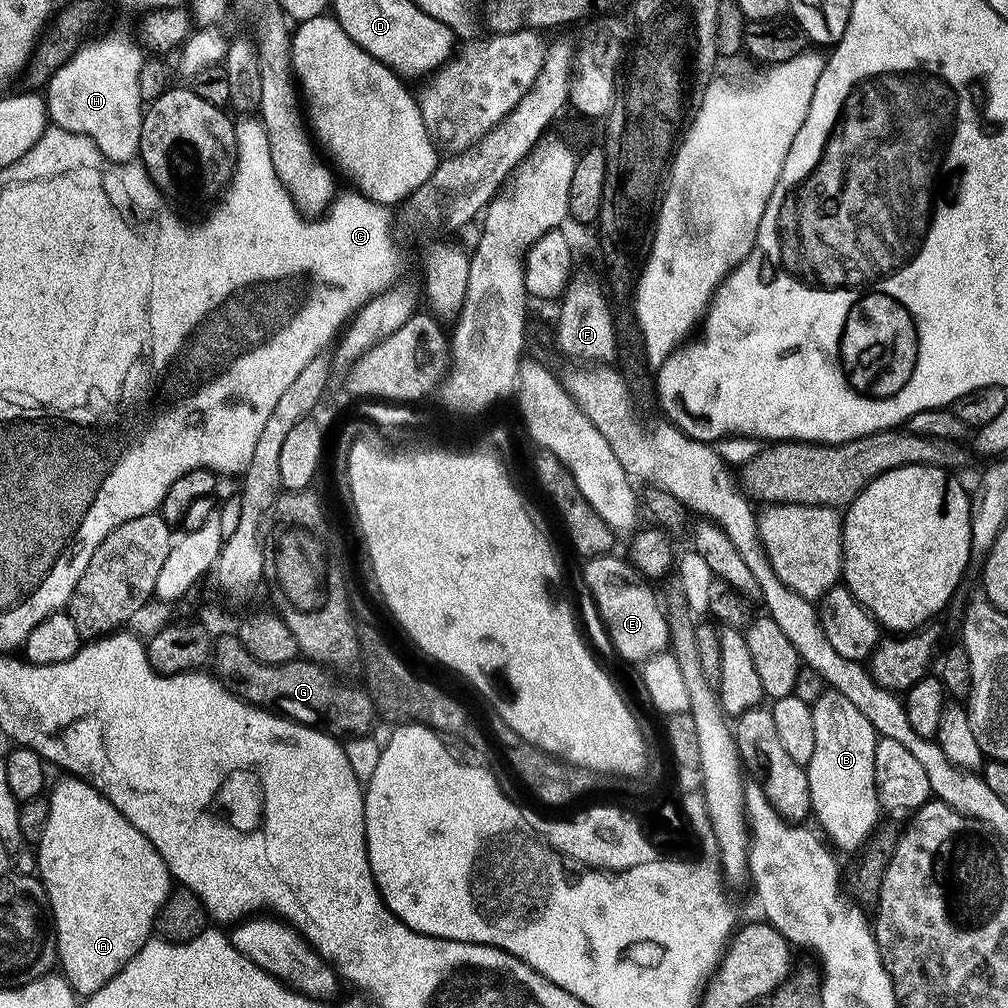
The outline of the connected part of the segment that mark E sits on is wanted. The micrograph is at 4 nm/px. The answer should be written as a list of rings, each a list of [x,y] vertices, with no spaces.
[[[616,554],[607,556],[594,556],[583,561],[584,584],[600,611],[600,620],[608,631],[608,640],[616,647],[616,652],[624,660],[637,660],[643,662],[651,656],[657,656],[665,651],[670,644],[670,628],[664,624],[664,616],[647,588],[647,583],[634,577],[629,561],[619,560]]]

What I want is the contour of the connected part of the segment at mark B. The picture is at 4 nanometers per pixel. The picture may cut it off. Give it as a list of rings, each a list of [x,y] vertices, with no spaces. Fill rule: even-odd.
[[[826,690],[812,705],[814,754],[806,765],[812,816],[824,827],[823,835],[837,849],[859,853],[877,831],[882,809],[874,782],[874,750],[878,733],[866,717],[840,692]]]

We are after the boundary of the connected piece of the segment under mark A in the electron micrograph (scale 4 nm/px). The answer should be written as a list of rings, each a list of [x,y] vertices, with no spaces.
[[[67,779],[58,781],[52,788],[52,796],[50,795],[48,800],[50,818],[46,822],[46,830],[40,835],[38,847],[35,849],[36,866],[38,879],[44,885],[48,895],[48,907],[52,914],[52,927],[56,930],[56,958],[59,971],[64,979],[68,981],[77,997],[87,998],[93,996],[102,986],[106,986],[106,982],[110,982],[110,978],[114,978],[114,974],[121,972],[126,966],[126,962],[130,962],[134,958],[134,954],[138,954],[138,950],[142,950],[144,943],[153,935],[156,915],[160,913],[160,908],[163,906],[164,900],[168,897],[170,891],[170,877],[166,862],[162,862],[158,850],[154,850],[154,846],[150,846],[148,839],[101,792],[84,780]]]

